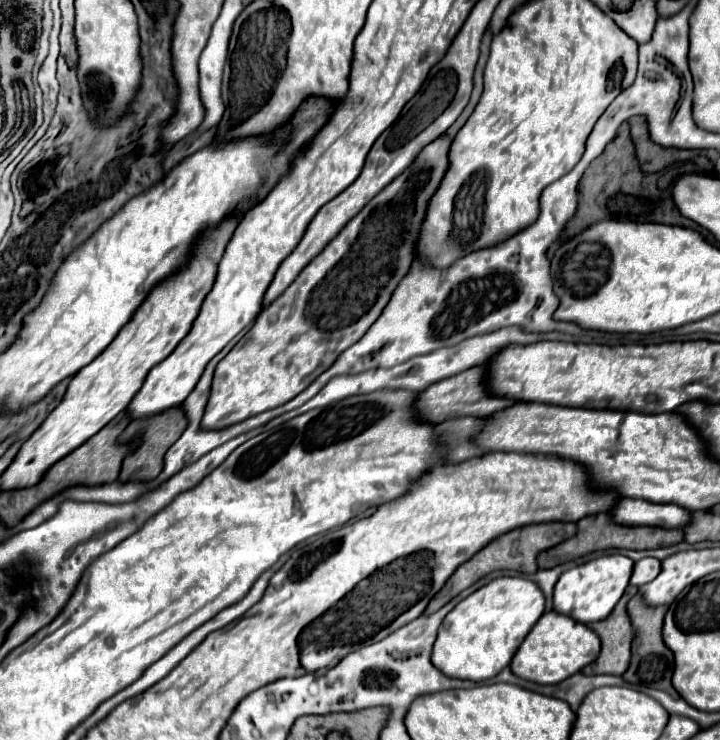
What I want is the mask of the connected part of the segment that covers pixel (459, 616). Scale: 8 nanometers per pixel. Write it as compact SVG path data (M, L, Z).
M497 577L459 601L443 619L431 661L447 677L481 681L505 669L531 627L543 615L545 597L541 589L521 577Z

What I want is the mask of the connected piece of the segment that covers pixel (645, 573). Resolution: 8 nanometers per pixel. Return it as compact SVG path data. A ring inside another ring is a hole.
M645 557L645 559L639 559L633 567L633 575L631 575L631 585L639 587L639 585L645 585L649 581L653 581L661 571L661 561L659 559L653 559L653 557Z

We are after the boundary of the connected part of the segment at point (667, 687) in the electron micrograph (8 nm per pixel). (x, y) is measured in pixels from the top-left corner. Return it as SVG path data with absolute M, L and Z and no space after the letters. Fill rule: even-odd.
M635 595L629 605L627 605L633 629L635 629L635 639L633 639L633 649L631 649L631 663L629 669L623 673L623 679L633 685L647 685L653 689L661 689L669 693L671 697L679 697L677 691L671 685L671 673L673 673L673 653L665 647L661 639L661 627L663 627L663 617L667 613L667 605L663 607L647 607L641 599L641 595Z

